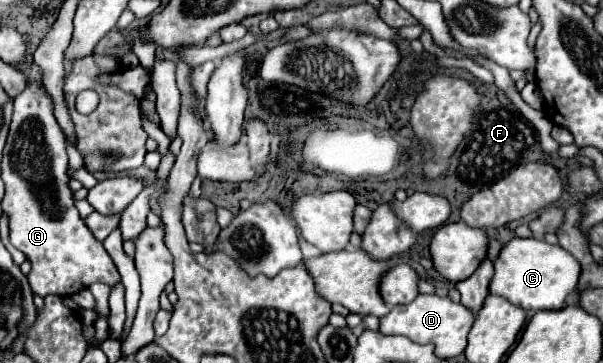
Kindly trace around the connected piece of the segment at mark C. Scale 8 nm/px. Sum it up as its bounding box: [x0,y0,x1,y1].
[490,237,580,311]

